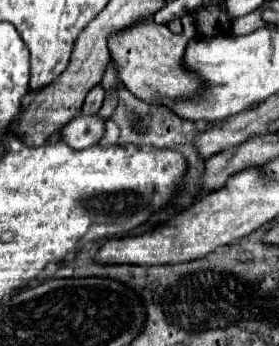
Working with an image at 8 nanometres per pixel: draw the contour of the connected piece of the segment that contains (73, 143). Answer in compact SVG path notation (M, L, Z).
M77 115L61 129L61 139L65 139L65 143L73 149L87 149L101 139L103 129L105 121L97 115Z

